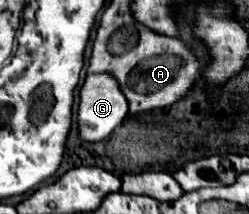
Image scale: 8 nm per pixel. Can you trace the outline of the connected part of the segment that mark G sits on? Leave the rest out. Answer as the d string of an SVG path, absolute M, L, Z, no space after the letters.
M87 74L87 80L81 88L81 102L79 102L79 136L87 142L99 142L107 138L115 126L123 122L123 118L129 114L129 102L125 94L121 94L121 88L117 86L117 78L113 74Z

